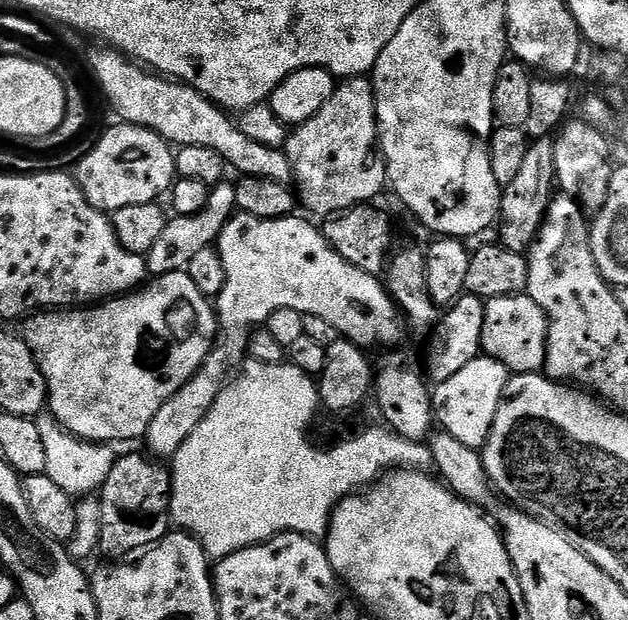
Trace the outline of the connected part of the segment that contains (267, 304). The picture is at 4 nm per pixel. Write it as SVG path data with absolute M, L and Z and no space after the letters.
M236 213L219 234L217 246L221 261L225 261L225 289L221 289L217 296L219 334L215 340L215 348L203 362L201 369L197 369L197 373L189 382L181 385L181 389L177 389L173 397L169 397L169 401L165 401L161 409L157 409L153 421L149 421L145 436L146 454L159 461L174 459L177 449L181 449L181 445L189 441L189 433L193 433L193 429L201 425L209 409L213 409L213 401L217 401L224 387L231 382L248 358L247 342L251 340L253 325L266 324L267 318L277 313L277 309L293 309L304 316L322 317L329 321L329 325L333 325L333 329L339 331L342 338L364 349L391 347L402 341L405 316L387 292L384 280L380 276L365 273L365 269L357 269L357 265L349 265L349 261L345 261L345 257L341 257L341 253L337 253L329 245L322 230L310 223L310 218L299 218L262 219Z

